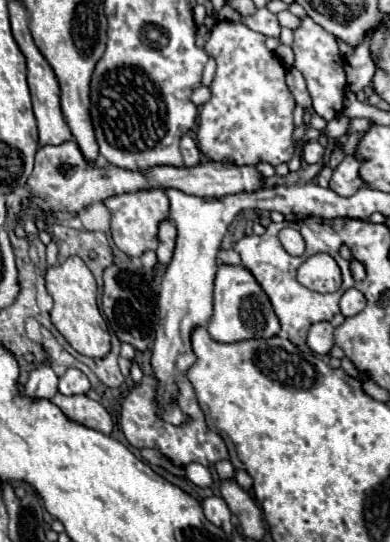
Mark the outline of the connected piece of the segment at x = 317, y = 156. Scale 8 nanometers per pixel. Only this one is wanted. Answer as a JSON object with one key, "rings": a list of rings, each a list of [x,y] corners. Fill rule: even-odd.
{"rings":[[[309,141],[303,149],[303,159],[307,163],[317,163],[317,161],[323,159],[323,153],[325,153],[325,149],[317,141]]]}

